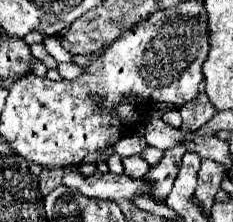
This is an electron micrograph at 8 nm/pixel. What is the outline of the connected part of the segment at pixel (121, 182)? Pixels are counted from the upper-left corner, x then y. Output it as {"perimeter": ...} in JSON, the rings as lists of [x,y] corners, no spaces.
{"perimeter":[[[78,164],[64,166],[62,168],[62,184],[68,188],[78,190],[80,194],[88,198],[100,198],[100,200],[122,200],[122,198],[134,198],[138,194],[148,196],[150,188],[144,184],[142,178],[132,180],[126,174],[92,174],[92,176],[82,176],[78,172]]]}

